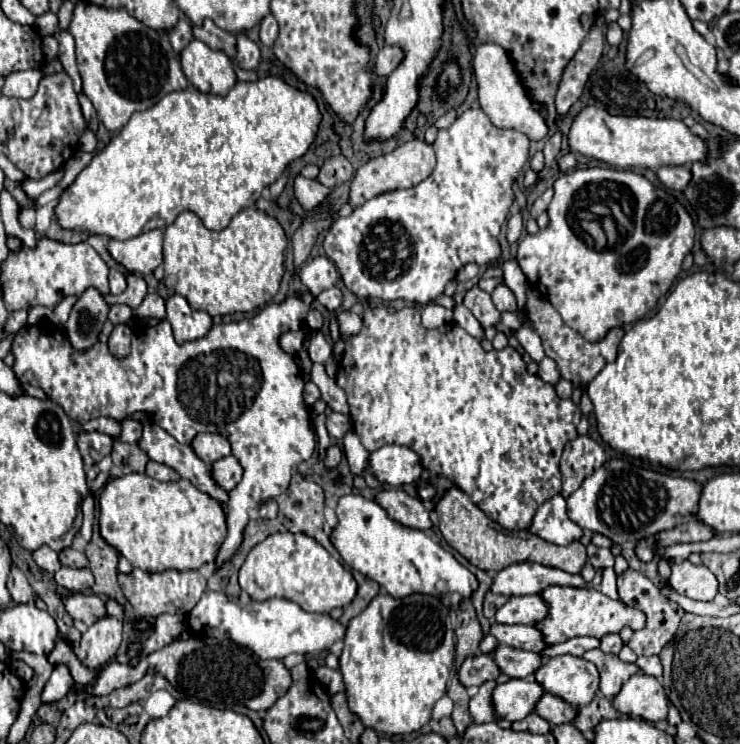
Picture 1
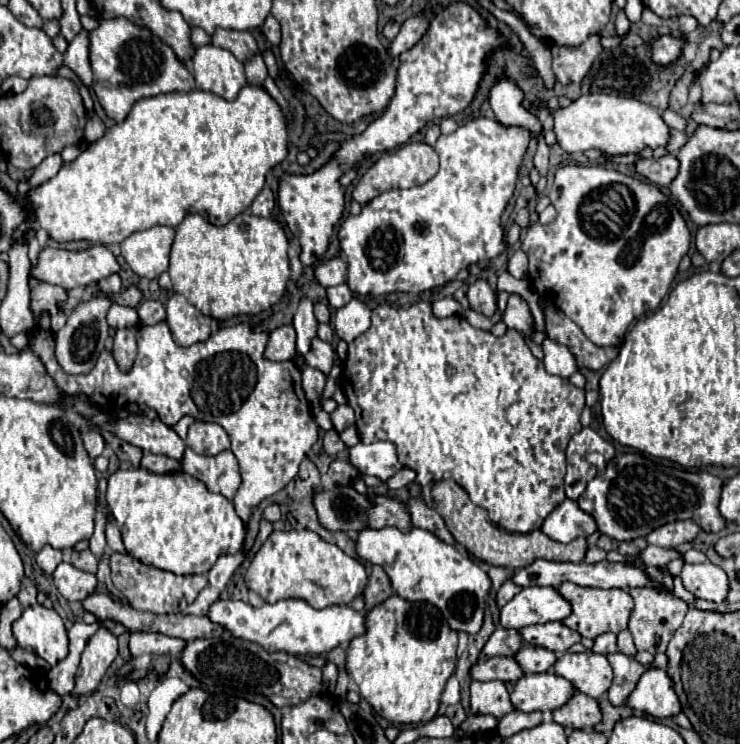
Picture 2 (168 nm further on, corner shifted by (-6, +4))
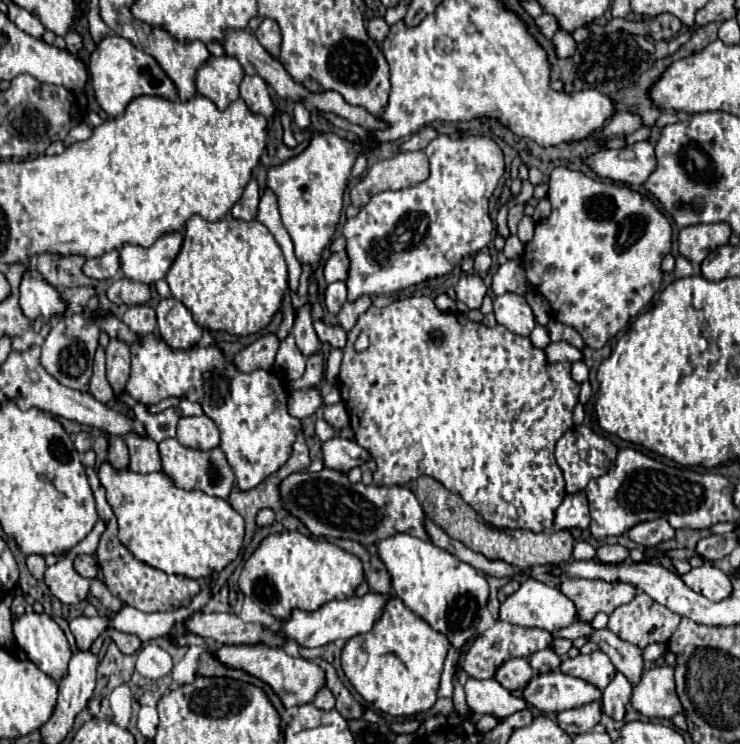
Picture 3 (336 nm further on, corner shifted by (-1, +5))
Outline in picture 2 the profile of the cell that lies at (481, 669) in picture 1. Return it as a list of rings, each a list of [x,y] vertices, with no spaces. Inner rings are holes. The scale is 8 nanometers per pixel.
[[[497,656],[485,662],[477,662],[471,670],[473,680],[501,680],[501,682],[517,682],[525,672],[515,662],[515,658]]]

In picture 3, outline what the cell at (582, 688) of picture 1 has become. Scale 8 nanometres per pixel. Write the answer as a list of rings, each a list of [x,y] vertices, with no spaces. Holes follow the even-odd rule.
[[[594,651],[592,655],[566,657],[560,663],[560,671],[566,675],[572,675],[572,677],[580,677],[598,689],[606,689],[606,685],[610,683],[610,679],[616,673],[612,661],[602,651]]]

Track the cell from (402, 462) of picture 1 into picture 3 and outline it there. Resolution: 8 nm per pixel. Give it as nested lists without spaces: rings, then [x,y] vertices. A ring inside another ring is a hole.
[[[334,437],[326,443],[322,443],[324,453],[324,465],[328,469],[336,469],[342,473],[348,473],[354,467],[362,467],[366,461],[372,459],[370,451],[360,447],[356,441]]]

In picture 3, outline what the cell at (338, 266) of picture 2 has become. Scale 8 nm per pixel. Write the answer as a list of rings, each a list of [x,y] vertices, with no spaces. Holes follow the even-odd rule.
[[[344,251],[332,253],[324,265],[324,279],[326,283],[344,281],[348,277],[348,255]]]

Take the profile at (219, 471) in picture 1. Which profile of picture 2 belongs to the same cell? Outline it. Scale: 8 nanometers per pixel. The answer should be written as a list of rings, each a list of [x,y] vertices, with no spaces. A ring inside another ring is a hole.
[[[185,448],[183,458],[179,462],[185,474],[199,478],[207,486],[207,490],[219,492],[229,500],[235,496],[241,484],[239,464],[231,450],[223,450],[215,456],[201,456],[195,454],[191,448]]]

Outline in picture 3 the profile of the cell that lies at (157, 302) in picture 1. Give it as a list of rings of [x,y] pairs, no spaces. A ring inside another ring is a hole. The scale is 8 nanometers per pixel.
[[[134,305],[130,307],[122,321],[136,333],[136,335],[148,335],[158,329],[156,323],[156,311],[150,305]]]

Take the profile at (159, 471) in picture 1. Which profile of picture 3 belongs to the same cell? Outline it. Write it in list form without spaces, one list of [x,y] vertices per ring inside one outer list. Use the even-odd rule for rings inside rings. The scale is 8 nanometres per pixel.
[[[128,435],[124,437],[128,451],[130,451],[130,471],[136,473],[152,473],[152,471],[162,471],[162,461],[158,453],[158,443],[152,441],[150,437],[138,437],[138,435]]]

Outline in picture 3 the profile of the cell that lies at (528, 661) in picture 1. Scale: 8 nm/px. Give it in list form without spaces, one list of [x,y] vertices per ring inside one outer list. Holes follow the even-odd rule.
[[[548,647],[548,649],[542,649],[542,651],[536,651],[528,657],[528,663],[530,667],[536,671],[536,673],[548,673],[548,671],[556,671],[558,665],[560,665],[560,657]]]

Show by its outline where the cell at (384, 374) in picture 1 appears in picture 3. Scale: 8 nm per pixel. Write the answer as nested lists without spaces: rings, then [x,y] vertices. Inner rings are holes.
[[[407,297],[397,299],[382,309],[372,305],[364,315],[360,315],[356,327],[348,333],[348,343],[344,347],[344,359],[338,375],[338,387],[342,393],[342,401],[350,411],[350,427],[354,431],[356,443],[368,449],[378,465],[378,469],[374,471],[374,485],[406,485],[412,479],[430,475],[452,493],[458,491],[460,497],[470,507],[474,507],[486,523],[498,529],[530,529],[538,533],[552,531],[554,511],[566,495],[562,471],[554,459],[554,445],[568,429],[572,429],[572,409],[578,403],[580,393],[580,385],[570,377],[570,363],[546,363],[542,349],[532,347],[528,337],[518,337],[502,325],[486,327],[484,323],[470,321],[458,311],[440,311],[430,297]],[[360,331],[370,337],[370,347],[364,353],[354,351],[354,341]]]

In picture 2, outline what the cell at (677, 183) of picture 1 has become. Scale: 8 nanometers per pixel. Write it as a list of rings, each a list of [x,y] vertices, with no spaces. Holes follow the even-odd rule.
[[[665,154],[661,158],[639,158],[635,162],[635,170],[657,186],[669,186],[677,176],[679,162],[673,154]]]

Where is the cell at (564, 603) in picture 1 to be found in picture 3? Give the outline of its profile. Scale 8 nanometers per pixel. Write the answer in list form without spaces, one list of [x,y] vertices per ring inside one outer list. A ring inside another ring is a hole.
[[[564,579],[560,591],[576,605],[578,621],[584,623],[590,623],[596,613],[610,615],[616,607],[630,603],[636,595],[632,585],[586,579]]]

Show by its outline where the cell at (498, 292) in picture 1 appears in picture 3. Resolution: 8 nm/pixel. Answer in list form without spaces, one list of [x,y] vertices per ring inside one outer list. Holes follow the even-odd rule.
[[[504,293],[494,299],[494,315],[500,325],[510,329],[516,335],[530,337],[534,331],[534,315],[530,305],[522,295]]]

